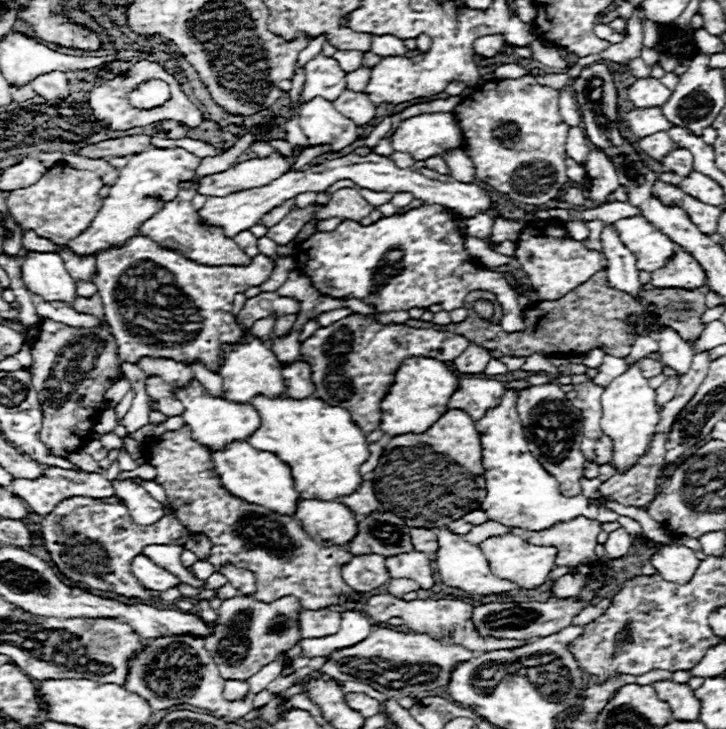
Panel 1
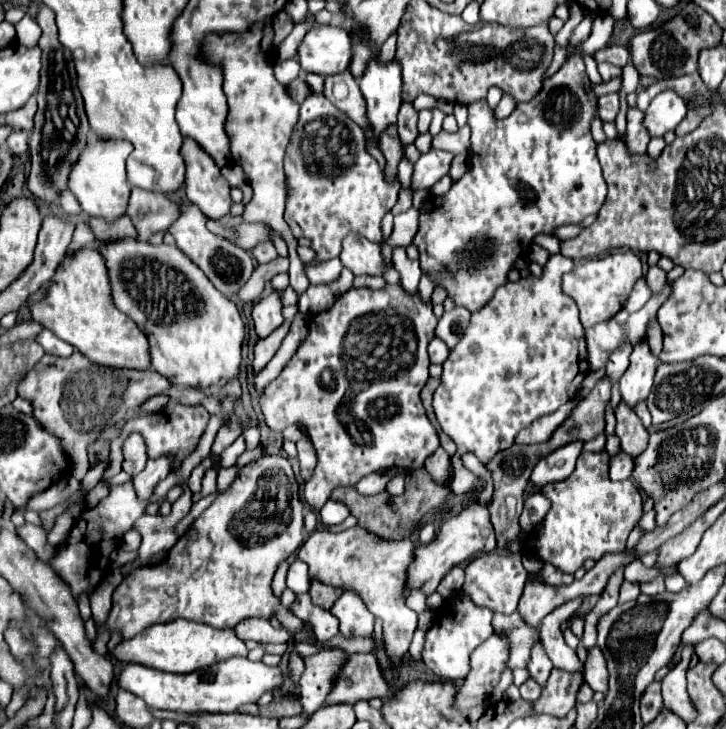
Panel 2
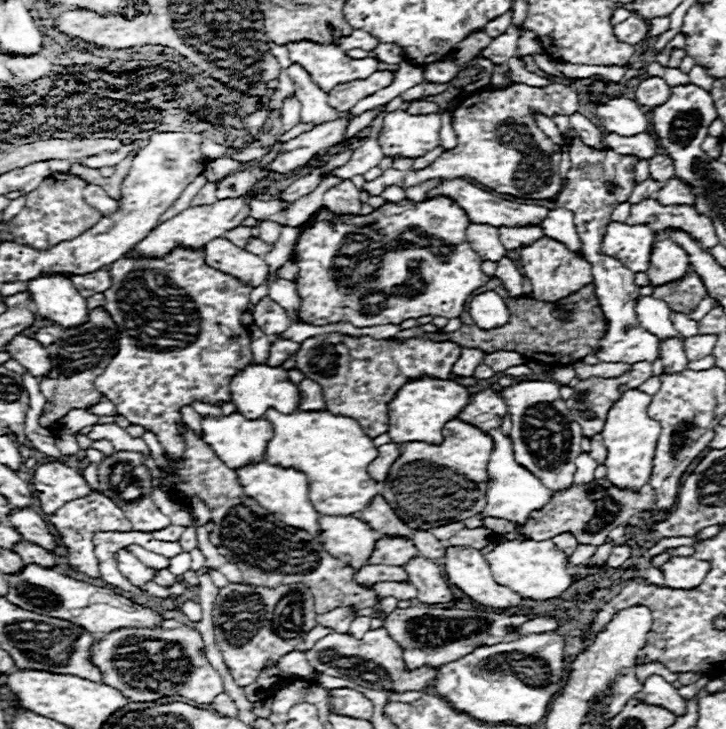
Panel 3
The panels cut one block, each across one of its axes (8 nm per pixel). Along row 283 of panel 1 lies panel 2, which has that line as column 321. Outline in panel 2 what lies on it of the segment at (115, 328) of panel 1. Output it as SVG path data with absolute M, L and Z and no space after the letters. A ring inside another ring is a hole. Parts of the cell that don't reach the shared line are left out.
M310 92L300 104L300 118L286 150L284 170L292 188L284 220L296 238L310 240L310 248L316 252L310 264L338 258L342 240L350 232L382 244L380 220L396 204L400 182L388 184L384 180L378 162L366 154L364 130L318 92ZM330 116L332 124L308 124Z

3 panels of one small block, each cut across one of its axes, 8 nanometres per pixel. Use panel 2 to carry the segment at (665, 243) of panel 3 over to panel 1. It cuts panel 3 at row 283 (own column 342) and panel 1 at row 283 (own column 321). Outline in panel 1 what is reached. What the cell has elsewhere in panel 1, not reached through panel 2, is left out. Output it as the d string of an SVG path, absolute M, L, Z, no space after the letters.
M676 250L676 254L666 262L662 270L652 272L652 284L656 288L686 288L694 290L708 284L704 268L684 250Z

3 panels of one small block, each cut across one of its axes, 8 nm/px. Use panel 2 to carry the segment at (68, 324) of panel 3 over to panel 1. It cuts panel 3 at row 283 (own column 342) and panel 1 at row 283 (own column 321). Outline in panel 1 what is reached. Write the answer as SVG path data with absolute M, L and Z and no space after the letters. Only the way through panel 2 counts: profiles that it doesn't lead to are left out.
M28 252L20 264L26 288L44 302L72 304L76 282L64 268L64 260L54 252Z

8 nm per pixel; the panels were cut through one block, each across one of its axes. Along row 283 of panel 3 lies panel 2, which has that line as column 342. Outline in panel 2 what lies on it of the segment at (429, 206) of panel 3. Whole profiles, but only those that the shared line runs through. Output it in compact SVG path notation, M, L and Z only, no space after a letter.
M386 284L380 290L368 290L368 288L364 288L364 290L348 290L328 310L318 312L316 316L310 318L310 322L308 322L308 336L300 342L298 350L286 362L286 366L282 368L278 378L274 378L270 384L264 386L264 392L260 396L260 410L262 410L262 416L264 416L264 424L270 430L274 430L274 432L282 432L290 424L300 424L304 428L304 432L310 436L310 440L312 440L312 444L316 448L318 464L316 464L314 476L304 486L304 498L314 510L320 510L326 503L326 500L330 500L330 494L332 494L332 490L336 486L352 486L360 478L364 478L366 474L374 474L374 472L380 472L380 470L392 470L392 468L400 470L400 472L404 472L404 470L406 472L414 472L414 470L422 468L424 460L430 454L434 454L436 448L440 446L438 444L438 434L436 434L434 426L430 424L430 420L426 418L426 412L424 412L424 406L422 406L422 400L420 400L420 390L422 390L422 386L428 380L428 364L430 364L426 346L434 338L436 322L438 320L436 320L436 316L432 312L432 302L430 300L424 302L420 298L420 294L408 294L400 284Z

